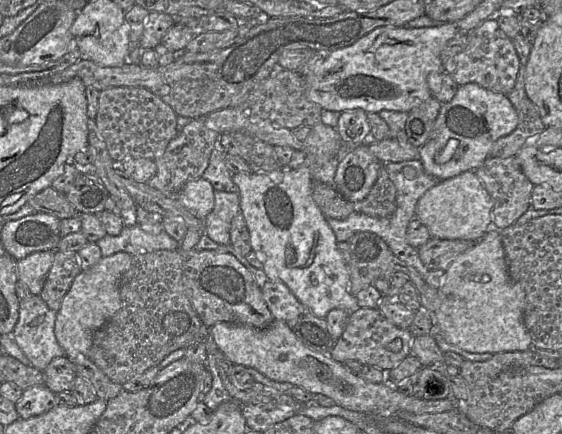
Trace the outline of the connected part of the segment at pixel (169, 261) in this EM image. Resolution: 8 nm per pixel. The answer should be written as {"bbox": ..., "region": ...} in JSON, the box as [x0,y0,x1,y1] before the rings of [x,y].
{"bbox":[88,250,210,384],"region":[[[158,250],[133,257],[130,268],[121,279],[121,308],[93,336],[88,357],[113,382],[124,384],[146,370],[155,367],[170,353],[187,349],[197,343],[206,343],[210,335],[207,327],[186,294],[183,260],[180,250]]]}

